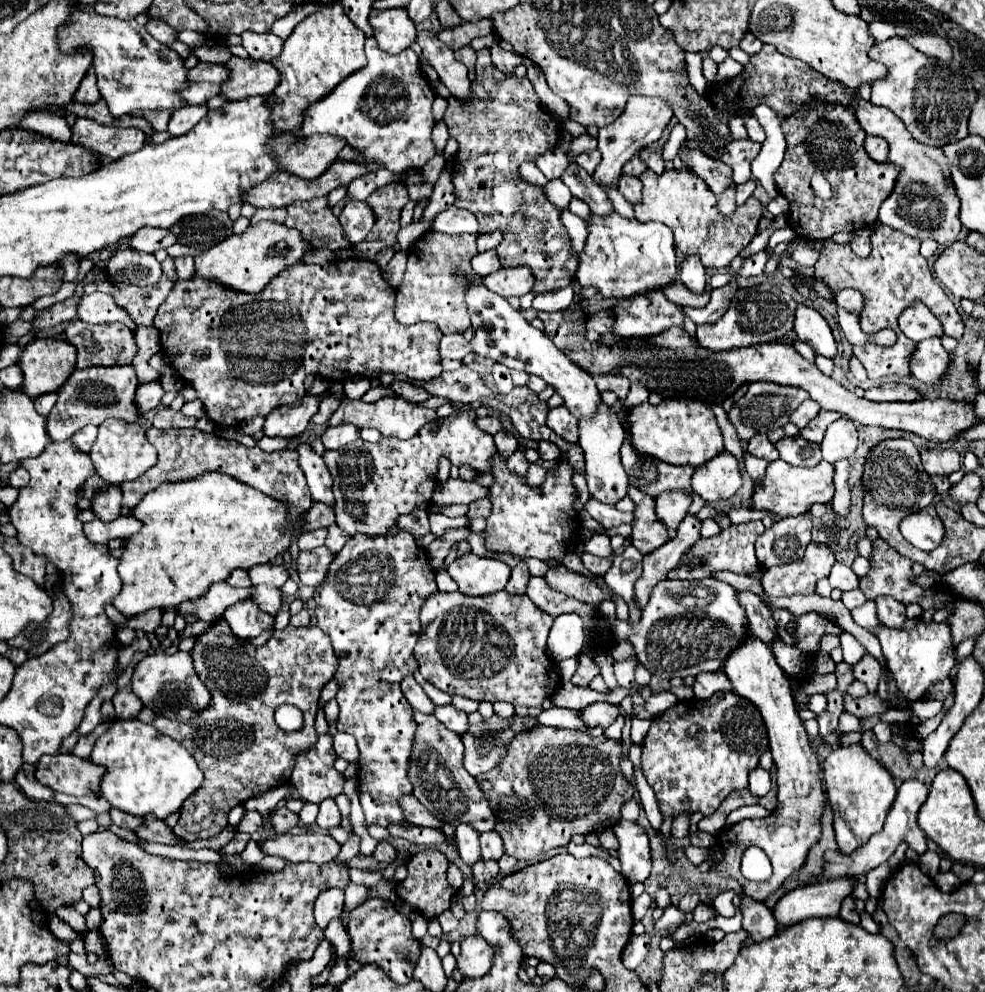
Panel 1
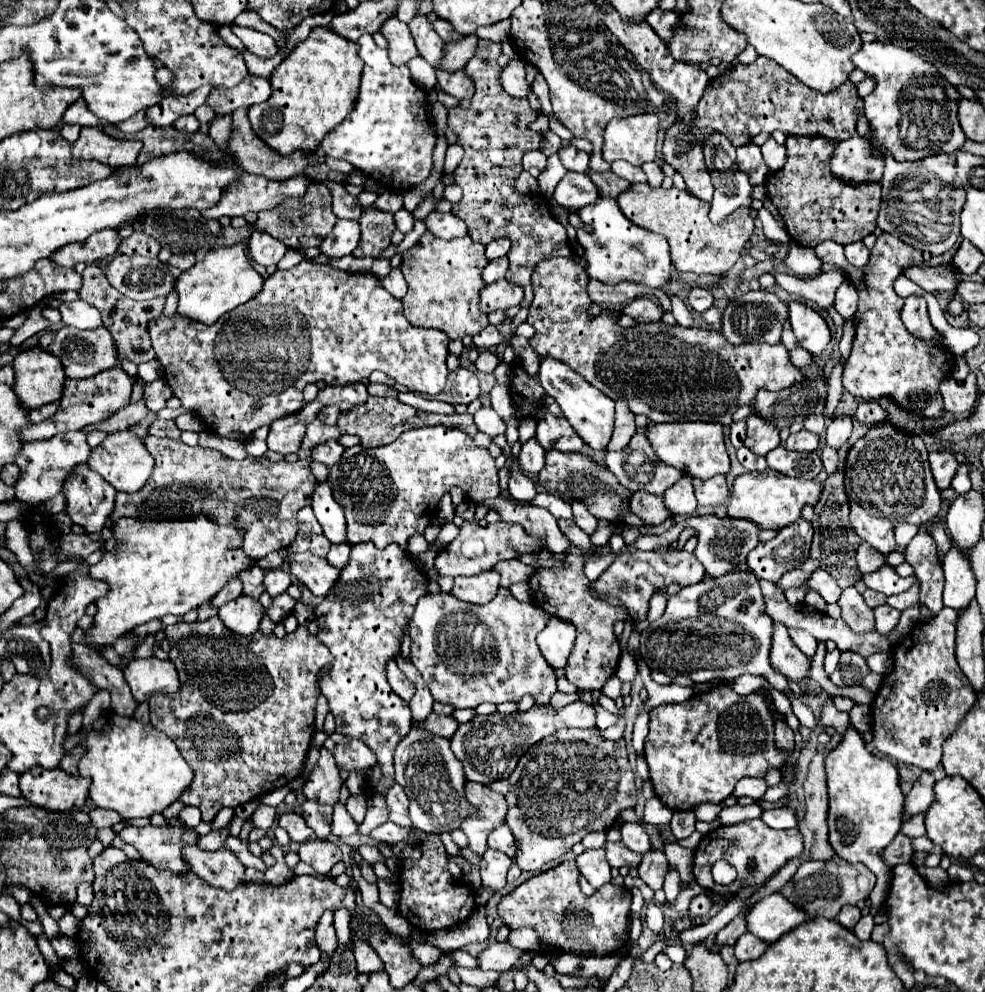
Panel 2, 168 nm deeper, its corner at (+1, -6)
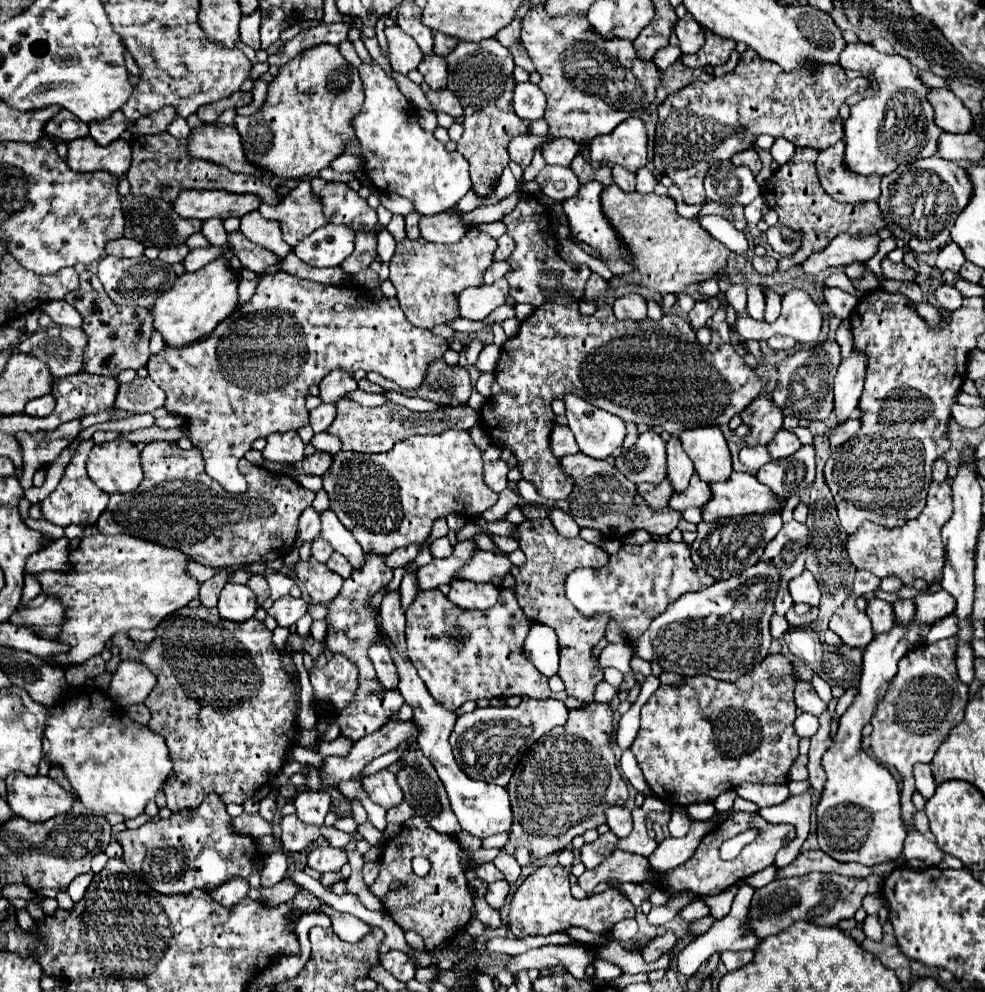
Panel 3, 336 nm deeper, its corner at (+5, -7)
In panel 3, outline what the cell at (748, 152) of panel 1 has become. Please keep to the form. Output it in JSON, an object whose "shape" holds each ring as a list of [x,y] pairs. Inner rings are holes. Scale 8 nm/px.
{"shape":[[[748,148],[748,150],[732,156],[732,164],[734,166],[748,166],[752,170],[752,174],[758,174],[760,168],[762,168],[762,162],[760,162],[760,158],[758,158],[754,148]]]}

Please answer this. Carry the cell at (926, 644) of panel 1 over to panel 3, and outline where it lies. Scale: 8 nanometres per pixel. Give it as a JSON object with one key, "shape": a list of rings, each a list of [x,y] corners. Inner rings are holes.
{"shape":[[[944,638],[936,644],[920,644],[916,646],[912,652],[908,652],[902,660],[900,660],[900,670],[894,676],[894,680],[890,682],[890,688],[882,700],[882,704],[878,704],[874,716],[872,716],[872,752],[874,756],[888,766],[894,766],[900,774],[902,774],[902,814],[908,822],[908,830],[914,828],[914,804],[912,804],[912,792],[914,792],[914,776],[912,776],[912,766],[916,762],[926,762],[930,764],[936,750],[940,748],[940,744],[946,740],[948,732],[962,722],[964,718],[964,708],[968,702],[968,688],[958,680],[956,674],[956,638]]]}

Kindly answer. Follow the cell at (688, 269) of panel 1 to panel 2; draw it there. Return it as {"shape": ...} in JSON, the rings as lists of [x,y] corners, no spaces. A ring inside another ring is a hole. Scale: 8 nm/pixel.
{"shape":[[[692,287],[690,295],[688,295],[688,305],[692,311],[696,313],[704,313],[706,309],[710,309],[714,303],[714,297],[710,293],[710,289],[702,289],[702,287]]]}

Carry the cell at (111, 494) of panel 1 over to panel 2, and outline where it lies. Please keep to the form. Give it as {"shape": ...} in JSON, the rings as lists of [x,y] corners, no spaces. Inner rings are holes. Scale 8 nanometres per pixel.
{"shape":[[[78,465],[66,477],[64,495],[68,499],[68,515],[88,533],[100,533],[114,509],[116,489],[108,485],[88,465]]]}

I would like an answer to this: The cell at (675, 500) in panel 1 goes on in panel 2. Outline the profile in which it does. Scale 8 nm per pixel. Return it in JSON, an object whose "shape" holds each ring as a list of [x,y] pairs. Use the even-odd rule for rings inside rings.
{"shape":[[[684,475],[676,485],[666,489],[664,505],[674,517],[692,515],[696,511],[696,497],[694,497],[694,489],[692,489],[692,477]]]}

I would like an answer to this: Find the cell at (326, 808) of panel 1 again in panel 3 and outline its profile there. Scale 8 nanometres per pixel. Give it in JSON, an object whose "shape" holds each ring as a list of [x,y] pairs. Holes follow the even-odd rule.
{"shape":[[[300,792],[294,796],[294,808],[298,818],[304,824],[314,824],[314,826],[322,826],[324,824],[324,816],[330,810],[330,794],[326,792]]]}

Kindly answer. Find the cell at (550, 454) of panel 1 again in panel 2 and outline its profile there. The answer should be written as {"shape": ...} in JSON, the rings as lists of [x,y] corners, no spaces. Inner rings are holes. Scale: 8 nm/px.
{"shape":[[[546,451],[546,463],[544,463],[544,469],[540,471],[538,475],[538,483],[552,491],[560,491],[560,493],[566,493],[566,491],[572,491],[576,493],[576,497],[580,497],[590,513],[596,517],[596,519],[608,519],[612,523],[620,523],[620,507],[630,501],[630,491],[624,489],[618,479],[614,477],[614,473],[610,473],[606,467],[600,467],[596,465],[588,455],[584,453],[560,453],[560,451]]]}

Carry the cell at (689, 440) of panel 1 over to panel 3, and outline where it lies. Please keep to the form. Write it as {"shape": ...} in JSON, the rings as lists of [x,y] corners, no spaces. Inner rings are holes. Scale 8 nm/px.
{"shape":[[[718,426],[684,430],[680,434],[680,440],[686,454],[694,462],[698,476],[704,482],[720,482],[730,478],[732,458]]]}

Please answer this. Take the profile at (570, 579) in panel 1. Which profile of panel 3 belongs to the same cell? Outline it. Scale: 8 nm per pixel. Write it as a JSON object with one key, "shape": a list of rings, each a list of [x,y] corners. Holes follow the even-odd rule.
{"shape":[[[524,520],[518,528],[516,534],[512,536],[518,544],[520,550],[526,554],[526,564],[524,566],[512,566],[512,576],[516,580],[516,598],[518,604],[524,612],[524,616],[532,622],[540,622],[550,626],[556,636],[558,636],[558,646],[560,646],[560,670],[558,676],[562,678],[566,686],[566,694],[590,704],[594,700],[594,688],[598,682],[602,682],[602,670],[596,670],[598,660],[592,658],[590,650],[596,642],[604,638],[604,630],[608,624],[606,616],[596,616],[596,618],[584,618],[572,602],[564,594],[564,580],[566,576],[576,570],[576,568],[604,567],[609,562],[609,555],[582,540],[580,536],[576,538],[562,538],[556,534],[552,524],[544,520]]]}

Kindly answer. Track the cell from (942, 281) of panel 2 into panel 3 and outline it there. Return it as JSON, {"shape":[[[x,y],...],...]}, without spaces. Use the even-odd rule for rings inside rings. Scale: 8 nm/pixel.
{"shape":[[[882,258],[882,262],[880,262],[880,266],[882,266],[882,274],[886,276],[886,278],[890,278],[890,280],[902,280],[902,282],[906,282],[906,280],[914,280],[916,278],[916,272],[914,270],[910,270],[906,264],[894,264],[892,260],[888,260],[888,258]]]}

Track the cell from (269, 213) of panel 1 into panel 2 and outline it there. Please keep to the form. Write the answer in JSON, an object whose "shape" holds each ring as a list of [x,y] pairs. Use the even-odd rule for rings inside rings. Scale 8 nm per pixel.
{"shape":[[[258,229],[252,231],[250,235],[250,257],[258,263],[258,265],[272,265],[278,263],[286,253],[286,247],[280,245],[280,241],[276,241],[270,233],[260,233]]]}

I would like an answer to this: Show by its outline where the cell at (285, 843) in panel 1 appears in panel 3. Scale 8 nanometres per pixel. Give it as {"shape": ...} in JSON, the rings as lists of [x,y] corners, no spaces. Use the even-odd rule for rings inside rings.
{"shape":[[[318,846],[308,854],[308,866],[318,872],[340,872],[346,864],[346,850],[332,846]]]}

